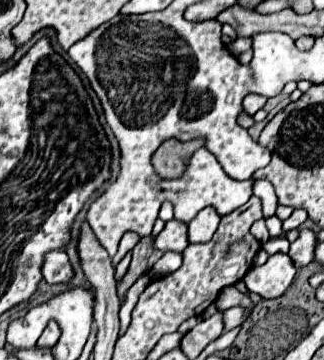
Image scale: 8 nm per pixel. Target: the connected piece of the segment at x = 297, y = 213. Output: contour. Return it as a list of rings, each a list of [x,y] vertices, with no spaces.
[[[295,209],[293,215],[289,219],[283,221],[283,231],[291,231],[291,229],[297,229],[303,221],[307,219],[307,213],[303,209]]]

